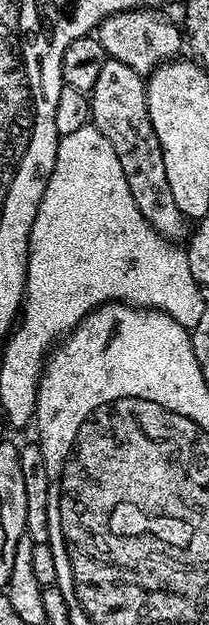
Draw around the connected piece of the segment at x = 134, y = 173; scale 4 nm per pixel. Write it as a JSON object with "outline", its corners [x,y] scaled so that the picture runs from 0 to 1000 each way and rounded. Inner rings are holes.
{"outline":[[[512,93],[498,110],[478,110],[459,123],[459,136],[421,150],[440,202],[478,206],[478,213],[517,219],[536,238],[555,238],[555,251],[574,251],[574,270],[593,270],[612,302],[632,302],[651,334],[689,341],[699,352],[780,382],[885,384],[919,368],[919,357],[880,341],[861,341],[842,322],[823,322],[823,302],[804,302],[804,277],[785,277],[766,226],[708,187],[699,126],[660,120],[651,110],[612,110],[612,104]]]}

